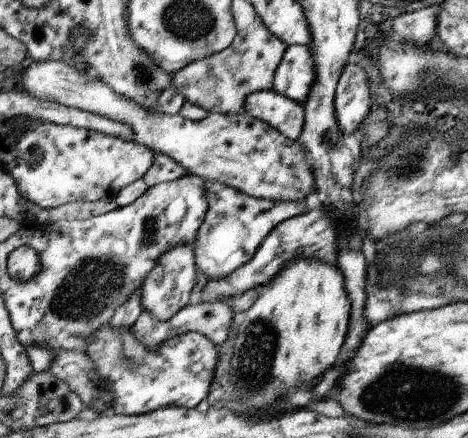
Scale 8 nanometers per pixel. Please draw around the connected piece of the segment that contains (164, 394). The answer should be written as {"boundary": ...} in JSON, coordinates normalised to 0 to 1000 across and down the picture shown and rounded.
{"boundary":[[[222,742],[207,760],[203,781],[186,795],[184,808],[199,822],[220,868],[216,879],[246,904],[235,938],[248,947],[306,947],[370,927],[412,934],[440,909],[457,863],[457,840],[466,831],[466,799],[457,781],[419,756],[372,769],[338,792],[312,795],[312,785],[291,772],[282,751],[246,751]]]}

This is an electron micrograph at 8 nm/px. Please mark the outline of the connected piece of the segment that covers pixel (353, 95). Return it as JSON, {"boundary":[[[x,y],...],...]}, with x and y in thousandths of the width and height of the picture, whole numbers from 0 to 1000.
{"boundary":[[[761,144],[733,155],[716,208],[716,247],[731,301],[752,306],[774,283],[778,265],[795,249],[788,178]]]}

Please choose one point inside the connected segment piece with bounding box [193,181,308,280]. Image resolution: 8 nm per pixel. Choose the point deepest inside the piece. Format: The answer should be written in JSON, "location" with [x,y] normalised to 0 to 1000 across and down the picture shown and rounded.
{"location":[504,511]}

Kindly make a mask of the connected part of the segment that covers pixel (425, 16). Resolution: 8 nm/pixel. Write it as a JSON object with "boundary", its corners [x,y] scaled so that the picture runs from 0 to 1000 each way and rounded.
{"boundary":[[[910,16],[880,27],[859,27],[840,43],[842,78],[850,89],[880,94],[891,103],[915,103],[934,78],[936,18]]]}

